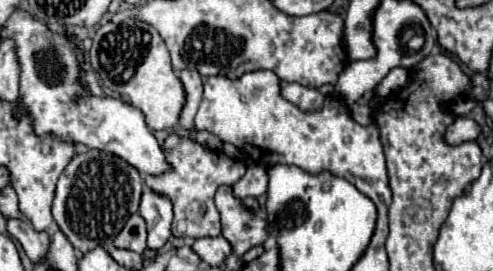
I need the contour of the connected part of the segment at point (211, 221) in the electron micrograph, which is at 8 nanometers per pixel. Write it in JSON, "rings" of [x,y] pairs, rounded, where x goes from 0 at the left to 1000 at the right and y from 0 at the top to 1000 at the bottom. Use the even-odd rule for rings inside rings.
{"rings":[[[343,494],[343,509],[331,531],[331,554],[339,568],[339,590],[347,598],[347,627],[327,649],[298,649],[294,679],[323,708],[339,716],[351,745],[355,812],[351,812],[351,871],[371,878],[412,878],[412,871],[444,871],[444,790],[432,753],[436,701],[448,679],[477,679],[497,642],[493,605],[448,605],[448,568],[436,554],[412,546],[400,524],[387,524],[379,509],[363,509],[359,494]]]}

